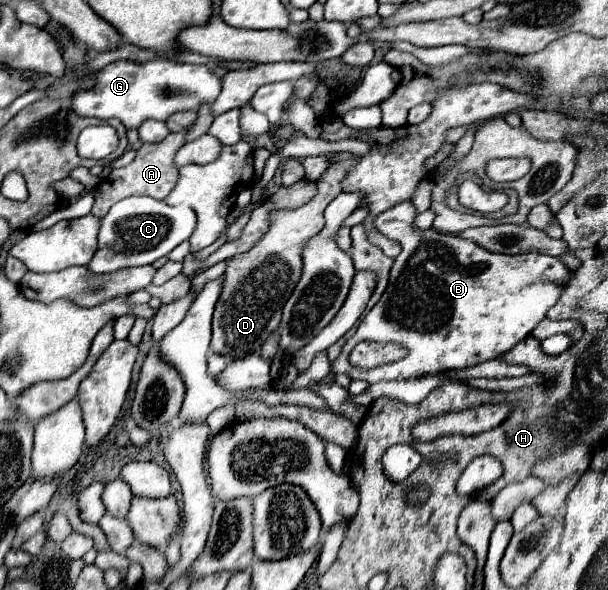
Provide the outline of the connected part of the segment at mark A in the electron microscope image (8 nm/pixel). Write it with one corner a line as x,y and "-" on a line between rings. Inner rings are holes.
212,105
200,107
200,111
196,111
196,113
198,113
198,119
196,119
196,123
194,123
192,127
188,127
186,131
170,133
170,135
168,135
164,141
160,141
160,143
142,143
142,147
140,147
138,153
136,153
136,159
134,159
130,165
126,165
126,167
122,167
122,169
112,169
112,173
108,175
108,179
100,181
100,183
96,185
96,189
94,189
96,201
94,201
94,207
92,207
92,215
104,217
114,203
118,203
120,199
130,197
130,195
148,195
148,197
154,197
154,199
164,199
164,197
172,191
172,187
174,187
174,183
176,183
176,177
178,177
178,171
176,171
176,167
174,167
174,161
172,161
172,159
174,159
174,153
176,153
186,141
196,139
196,137
208,133
210,123
214,121

